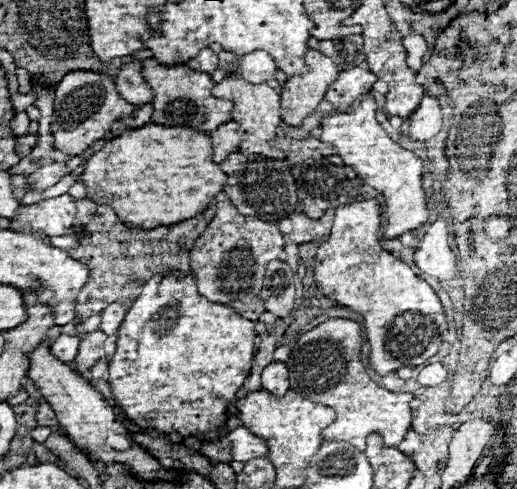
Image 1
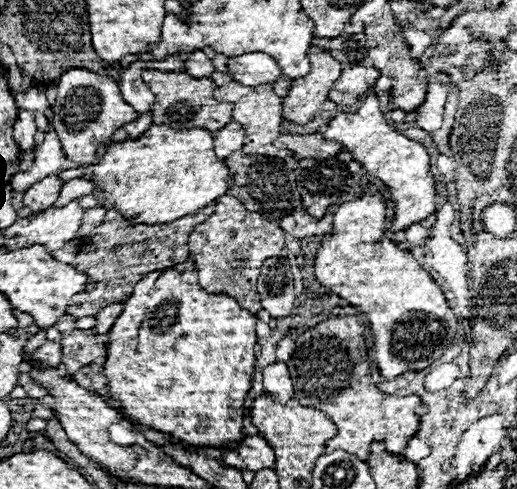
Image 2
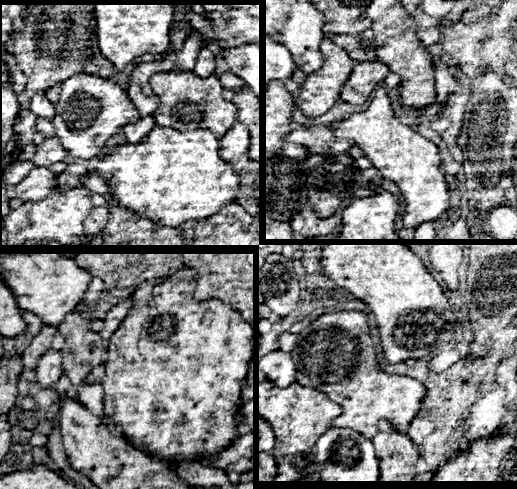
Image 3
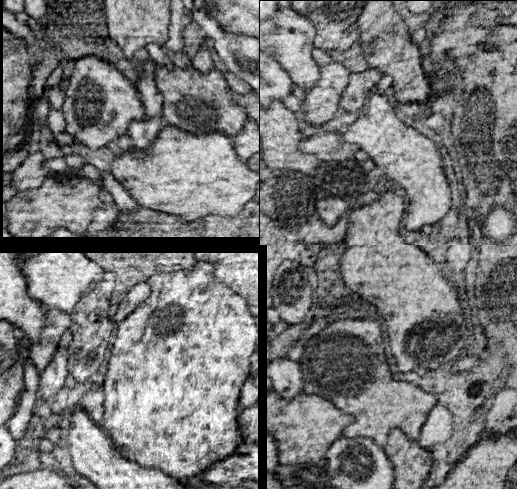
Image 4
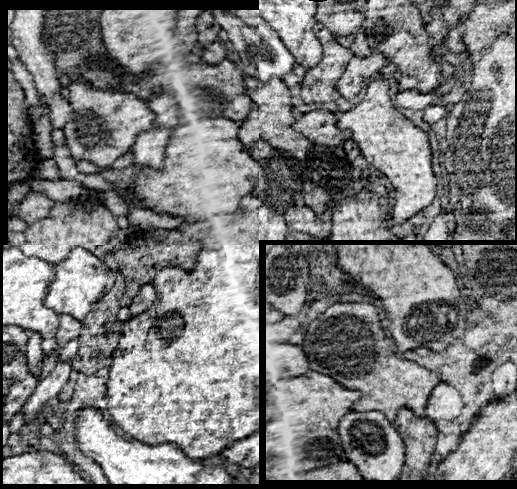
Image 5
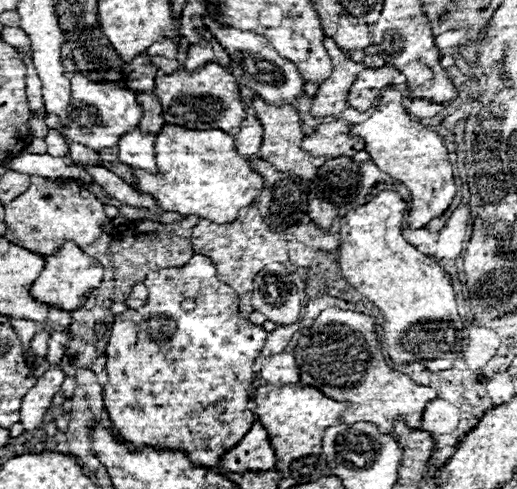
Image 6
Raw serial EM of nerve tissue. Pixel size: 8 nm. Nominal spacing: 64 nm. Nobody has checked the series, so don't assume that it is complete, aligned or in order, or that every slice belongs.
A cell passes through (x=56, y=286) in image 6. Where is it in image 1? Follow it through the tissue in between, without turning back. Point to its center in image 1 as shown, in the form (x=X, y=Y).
(x=22, y=260)

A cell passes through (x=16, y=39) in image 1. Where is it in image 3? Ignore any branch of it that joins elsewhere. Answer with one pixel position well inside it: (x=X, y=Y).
(x=61, y=40)

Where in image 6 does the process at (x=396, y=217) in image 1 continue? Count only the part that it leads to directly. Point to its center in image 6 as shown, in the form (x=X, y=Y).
(x=412, y=151)

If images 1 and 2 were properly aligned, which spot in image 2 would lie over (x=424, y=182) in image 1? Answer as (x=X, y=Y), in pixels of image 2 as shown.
(x=425, y=174)

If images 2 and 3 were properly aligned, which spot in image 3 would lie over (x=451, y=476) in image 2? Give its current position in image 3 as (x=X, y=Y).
(x=449, y=460)

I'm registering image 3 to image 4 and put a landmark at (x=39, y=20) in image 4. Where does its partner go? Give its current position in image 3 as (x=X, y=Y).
(x=26, y=39)

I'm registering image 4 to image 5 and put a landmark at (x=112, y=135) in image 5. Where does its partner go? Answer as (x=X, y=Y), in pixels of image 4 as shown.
(x=108, y=118)

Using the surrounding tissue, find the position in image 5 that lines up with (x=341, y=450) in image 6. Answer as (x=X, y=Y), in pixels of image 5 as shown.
(x=360, y=436)

